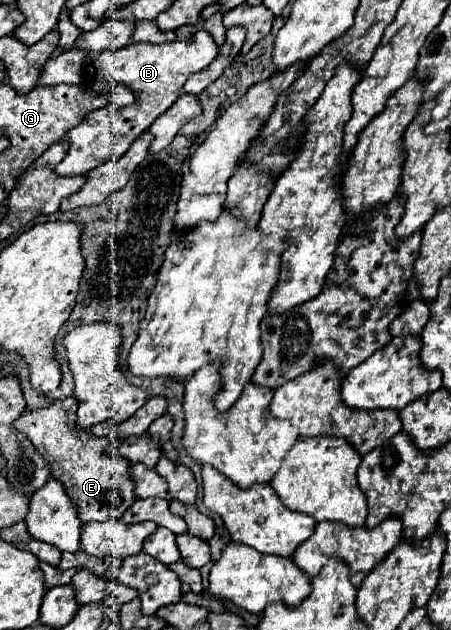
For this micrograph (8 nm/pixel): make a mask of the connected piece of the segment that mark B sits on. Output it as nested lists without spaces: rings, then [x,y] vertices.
[[[198,31],[190,41],[174,41],[164,45],[152,43],[130,43],[122,49],[108,49],[102,53],[92,53],[88,59],[88,83],[96,93],[108,93],[114,85],[122,83],[132,89],[134,103],[122,109],[98,109],[84,117],[84,121],[66,133],[68,153],[56,165],[56,173],[62,177],[84,175],[90,169],[118,159],[126,153],[136,137],[140,137],[152,123],[158,119],[178,97],[194,71],[206,69],[214,57],[218,55],[218,47],[208,31]]]

